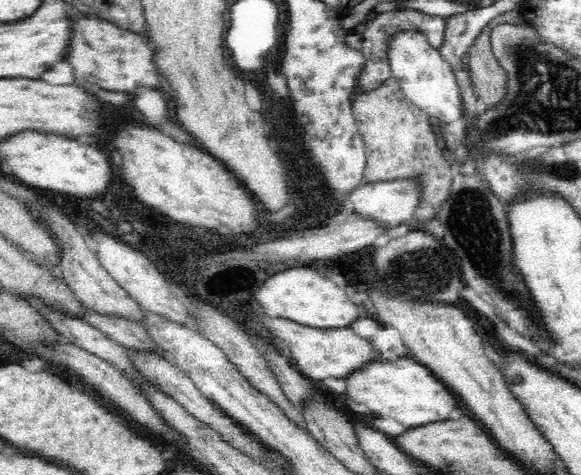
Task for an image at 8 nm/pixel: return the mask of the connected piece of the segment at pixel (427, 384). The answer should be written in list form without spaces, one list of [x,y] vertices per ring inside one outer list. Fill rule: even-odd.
[[[414,359],[395,361],[372,361],[356,373],[346,377],[344,397],[364,404],[369,413],[380,418],[394,418],[411,429],[414,426],[428,425],[428,422],[445,421],[450,410],[458,408],[457,395],[432,374],[429,368]],[[434,410],[434,414],[430,414]]]

